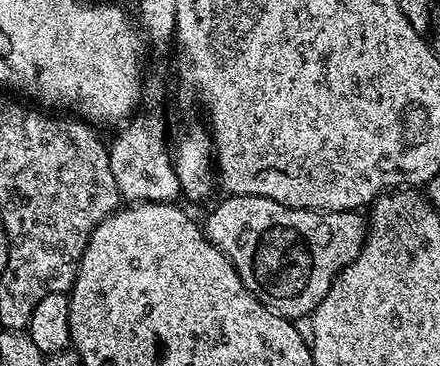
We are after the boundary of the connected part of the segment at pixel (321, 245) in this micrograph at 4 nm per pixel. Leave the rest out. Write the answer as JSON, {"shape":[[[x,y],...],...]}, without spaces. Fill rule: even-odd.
{"shape":[[[225,195],[222,201],[206,215],[203,228],[207,239],[239,271],[239,279],[265,304],[265,308],[273,310],[281,317],[298,319],[308,318],[315,307],[324,299],[333,280],[357,260],[365,245],[367,221],[360,212],[324,213],[318,209],[296,209],[283,203],[275,203],[275,199],[267,199],[259,195]]]}

